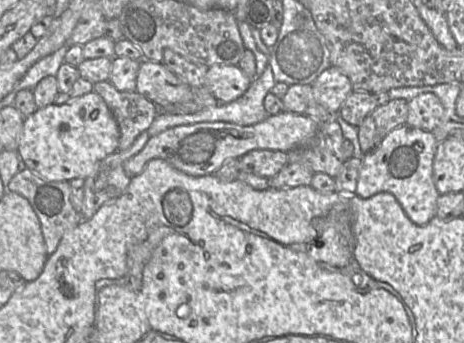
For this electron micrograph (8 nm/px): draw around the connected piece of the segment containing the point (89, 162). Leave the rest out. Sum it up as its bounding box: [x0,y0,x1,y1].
[17,91,120,181]

